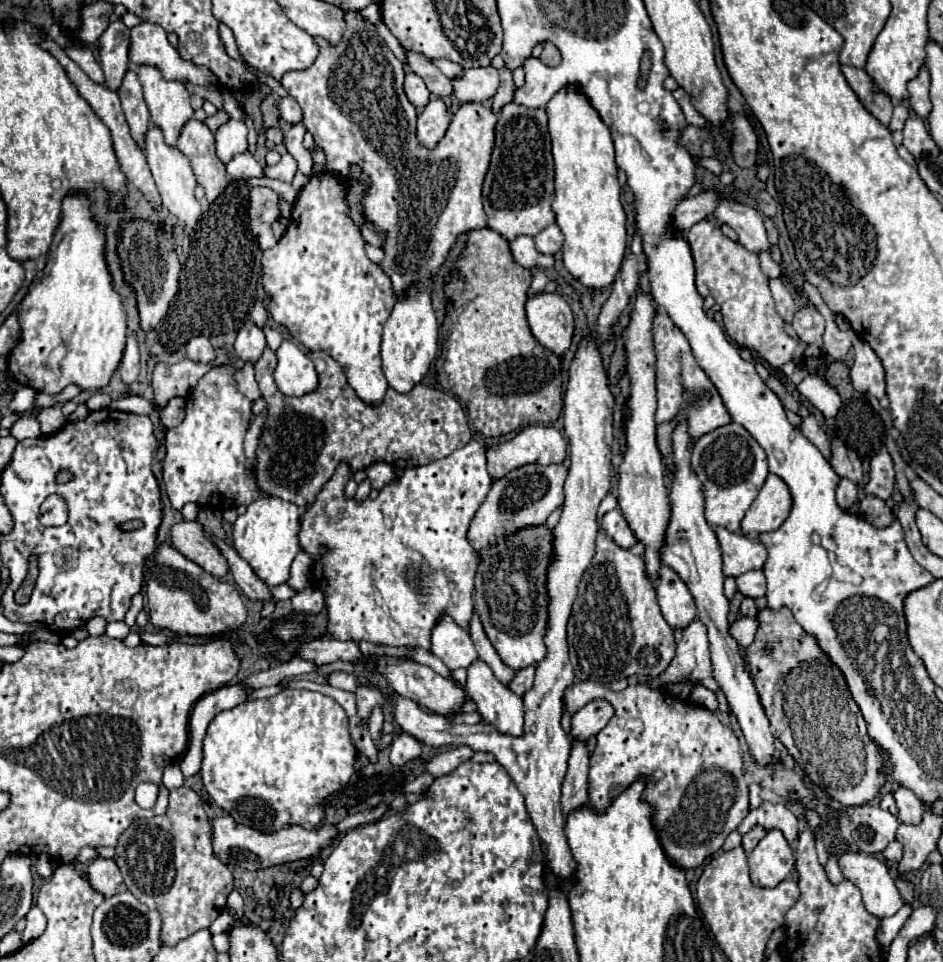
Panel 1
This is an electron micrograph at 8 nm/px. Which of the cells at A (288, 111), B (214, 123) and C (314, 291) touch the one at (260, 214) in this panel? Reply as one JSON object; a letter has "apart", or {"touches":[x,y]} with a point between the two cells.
{"A":"apart","B":"apart","C":{"touches":[271,247]}}

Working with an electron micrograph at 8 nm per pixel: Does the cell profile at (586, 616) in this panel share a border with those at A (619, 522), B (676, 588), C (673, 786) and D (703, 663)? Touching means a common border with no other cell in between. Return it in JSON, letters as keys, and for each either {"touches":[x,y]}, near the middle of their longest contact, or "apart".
{"A":{"touches":[613,539]},"B":{"touches":[660,610]},"C":{"touches":[591,681]},"D":{"touches":[670,662]}}

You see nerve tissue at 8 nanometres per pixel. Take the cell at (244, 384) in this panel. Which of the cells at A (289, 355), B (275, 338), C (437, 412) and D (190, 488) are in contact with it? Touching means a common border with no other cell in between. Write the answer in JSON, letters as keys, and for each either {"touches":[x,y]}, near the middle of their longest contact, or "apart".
{"A":"apart","B":"apart","C":{"touches":[257,382]},"D":{"touches":[239,389]}}

